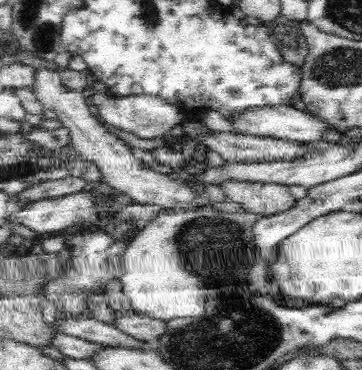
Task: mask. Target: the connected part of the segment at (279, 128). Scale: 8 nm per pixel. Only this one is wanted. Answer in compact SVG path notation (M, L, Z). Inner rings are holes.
M288 105L241 110L239 113L232 113L227 120L229 120L232 130L236 132L235 134L289 141L298 144L322 140L322 132L328 130L326 124L321 122L317 116L312 116L306 111L298 111L294 106Z

